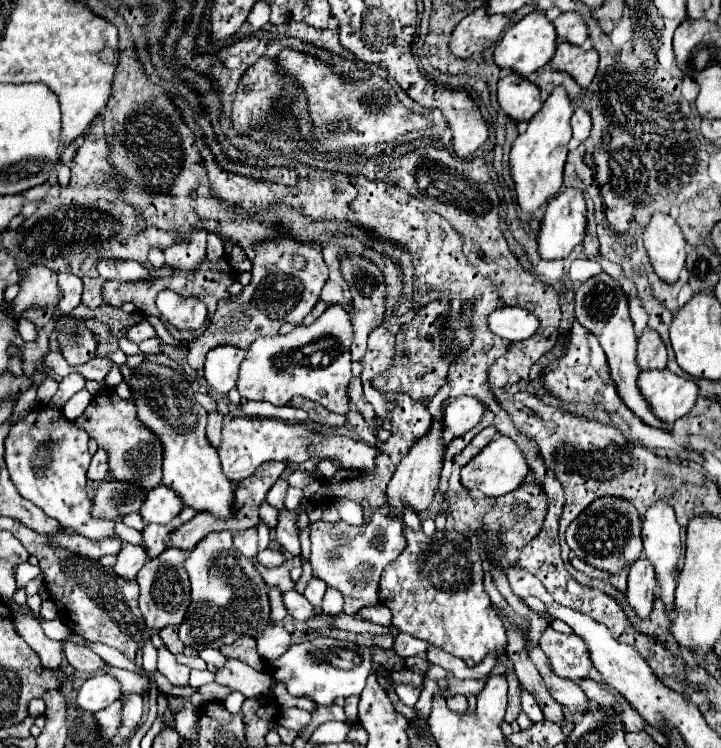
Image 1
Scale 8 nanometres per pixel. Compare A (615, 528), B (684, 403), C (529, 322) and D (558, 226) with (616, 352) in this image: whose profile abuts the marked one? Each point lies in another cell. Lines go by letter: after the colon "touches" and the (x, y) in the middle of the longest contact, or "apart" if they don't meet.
A: apart
B: touches (647, 403)
C: apart
D: apart

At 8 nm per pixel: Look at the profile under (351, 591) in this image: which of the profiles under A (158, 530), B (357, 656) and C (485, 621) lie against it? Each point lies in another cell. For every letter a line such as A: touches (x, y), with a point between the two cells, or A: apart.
A: apart
B: apart
C: touches (391, 561)

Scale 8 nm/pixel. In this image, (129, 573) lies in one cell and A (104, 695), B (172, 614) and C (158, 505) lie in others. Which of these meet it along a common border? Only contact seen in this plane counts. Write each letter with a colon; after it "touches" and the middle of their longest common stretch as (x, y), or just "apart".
A: apart
B: touches (140, 569)
C: apart

